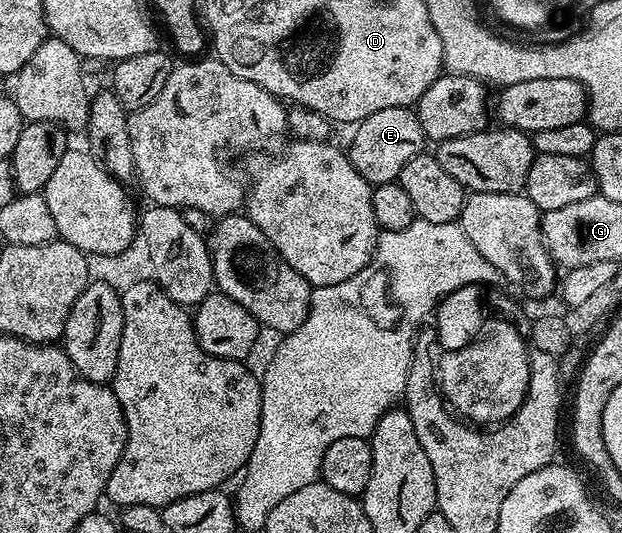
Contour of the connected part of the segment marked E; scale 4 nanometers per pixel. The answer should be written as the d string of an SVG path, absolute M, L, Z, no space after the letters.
M390 108L377 110L354 125L355 133L351 136L351 149L346 149L346 156L352 166L371 185L394 184L398 181L405 162L424 151L425 137L421 130L418 115L411 108Z

